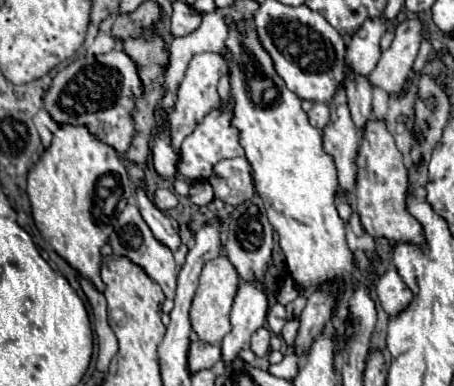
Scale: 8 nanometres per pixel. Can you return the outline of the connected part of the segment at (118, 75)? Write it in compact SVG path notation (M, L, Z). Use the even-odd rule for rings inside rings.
M105 53L95 55L93 59L77 57L53 77L53 83L45 93L45 107L57 123L87 125L93 135L123 155L135 135L131 111L141 93L143 85L137 67L125 53Z

